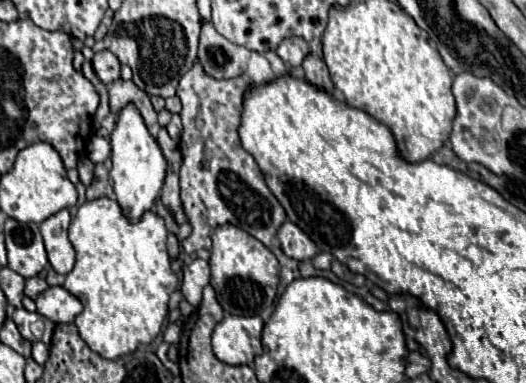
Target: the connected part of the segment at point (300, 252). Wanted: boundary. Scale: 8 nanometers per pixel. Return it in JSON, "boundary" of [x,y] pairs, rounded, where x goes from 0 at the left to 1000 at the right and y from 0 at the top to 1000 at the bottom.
{"boundary":[[[549,574],[530,595],[527,621],[534,632],[538,658],[549,674],[591,679],[591,674],[599,674],[606,663],[606,648],[599,642],[599,632],[591,632],[591,621],[576,601],[568,601],[568,590],[561,590]]]}

